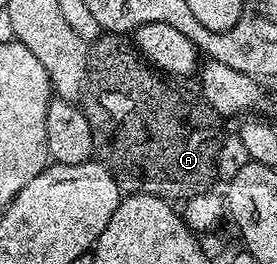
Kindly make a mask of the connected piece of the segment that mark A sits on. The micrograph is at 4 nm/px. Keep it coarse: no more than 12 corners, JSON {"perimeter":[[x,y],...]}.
{"perimeter":[[123,35],[91,41],[82,111],[121,193],[217,183],[225,121]]}

